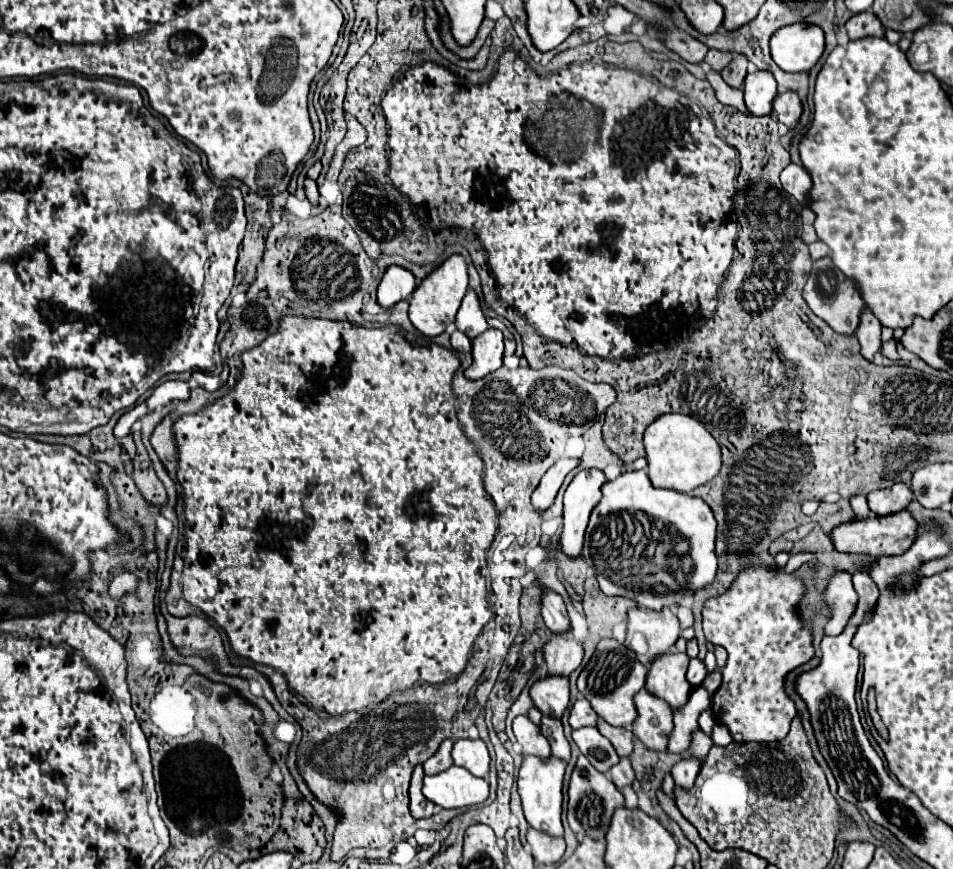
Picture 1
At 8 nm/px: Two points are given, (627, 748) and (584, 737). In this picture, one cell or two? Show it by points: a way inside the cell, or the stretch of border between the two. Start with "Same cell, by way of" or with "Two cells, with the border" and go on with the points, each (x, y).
Two cells, with the border (596, 726), (597, 730), (616, 748), (617, 754), (620, 757)

